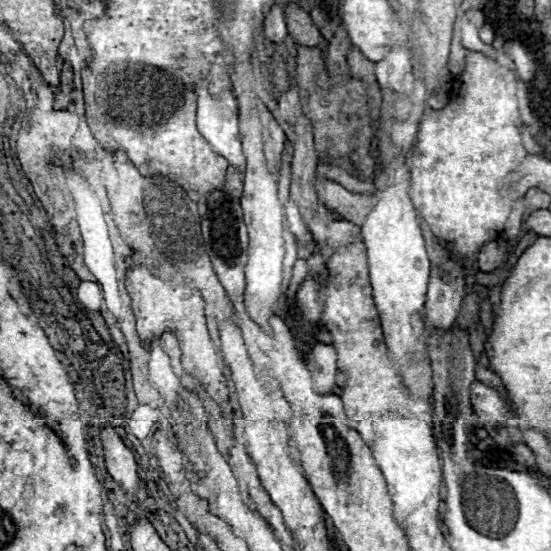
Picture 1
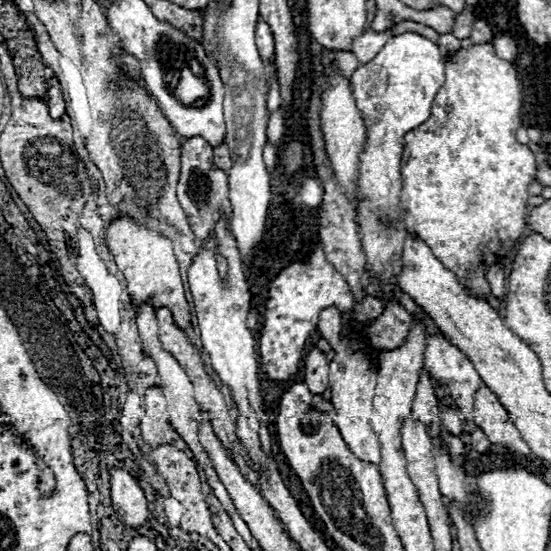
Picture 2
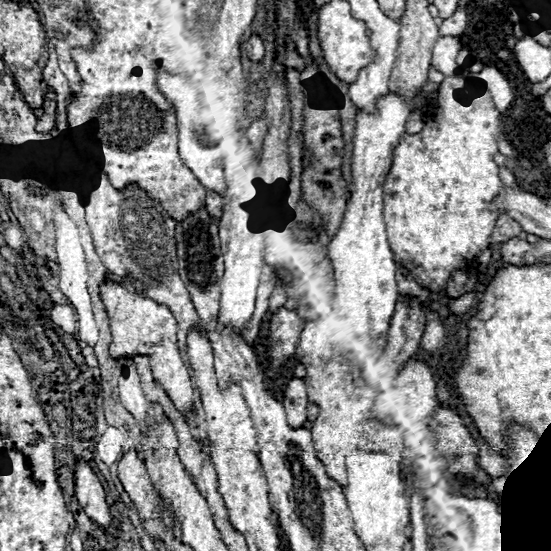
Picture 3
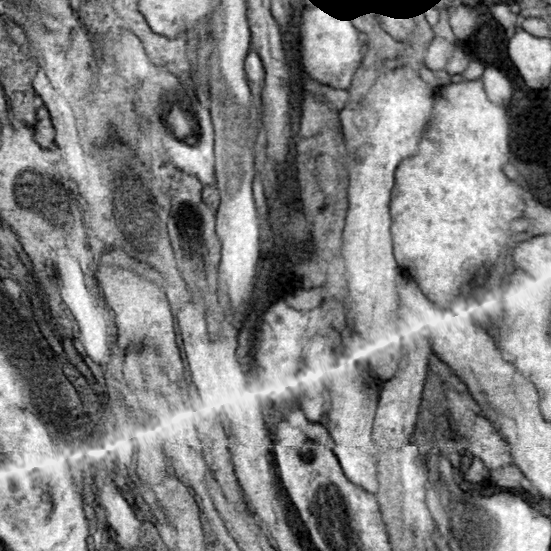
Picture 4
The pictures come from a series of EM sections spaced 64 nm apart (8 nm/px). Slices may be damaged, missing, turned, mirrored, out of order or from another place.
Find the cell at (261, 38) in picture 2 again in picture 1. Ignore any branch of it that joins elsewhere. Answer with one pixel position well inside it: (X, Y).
(276, 26)

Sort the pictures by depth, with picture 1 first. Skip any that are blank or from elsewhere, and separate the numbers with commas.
1, 3, 4, 2

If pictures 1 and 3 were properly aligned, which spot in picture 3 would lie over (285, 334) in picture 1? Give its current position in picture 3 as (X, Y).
(257, 365)

